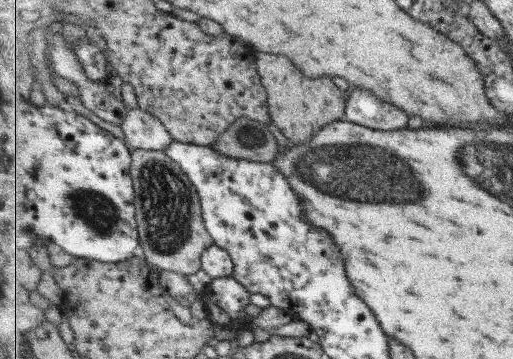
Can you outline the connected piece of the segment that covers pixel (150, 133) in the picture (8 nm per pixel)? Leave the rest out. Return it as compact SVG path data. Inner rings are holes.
M139 108L130 110L120 128L125 143L134 150L164 151L174 141L167 127L157 117Z

